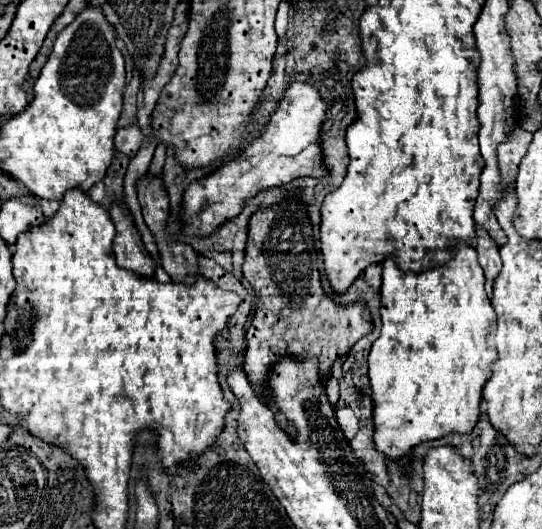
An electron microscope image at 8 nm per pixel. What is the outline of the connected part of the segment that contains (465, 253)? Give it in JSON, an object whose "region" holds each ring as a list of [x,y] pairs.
{"region":[[[466,242],[450,250],[452,258],[440,268],[428,272],[410,274],[396,266],[394,256],[388,256],[382,264],[382,332],[374,340],[368,356],[368,378],[374,398],[374,442],[386,458],[398,460],[408,456],[412,446],[436,440],[450,432],[470,432],[480,416],[482,386],[490,376],[490,366],[496,358],[486,338],[490,326],[496,322],[494,308],[484,290],[484,272],[478,264],[478,252]]]}

